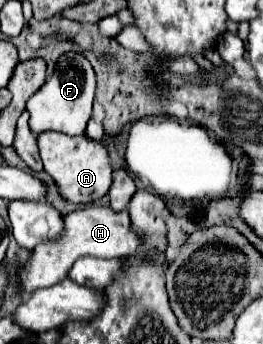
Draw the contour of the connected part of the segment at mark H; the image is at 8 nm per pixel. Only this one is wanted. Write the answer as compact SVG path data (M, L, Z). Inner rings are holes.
M85 207L65 215L65 239L57 243L41 243L37 251L31 255L27 265L19 271L21 287L25 293L33 293L39 287L49 287L63 281L69 275L69 269L79 257L91 255L101 259L125 257L137 251L143 245L143 237L131 225L131 217L127 211L113 211L111 207Z

